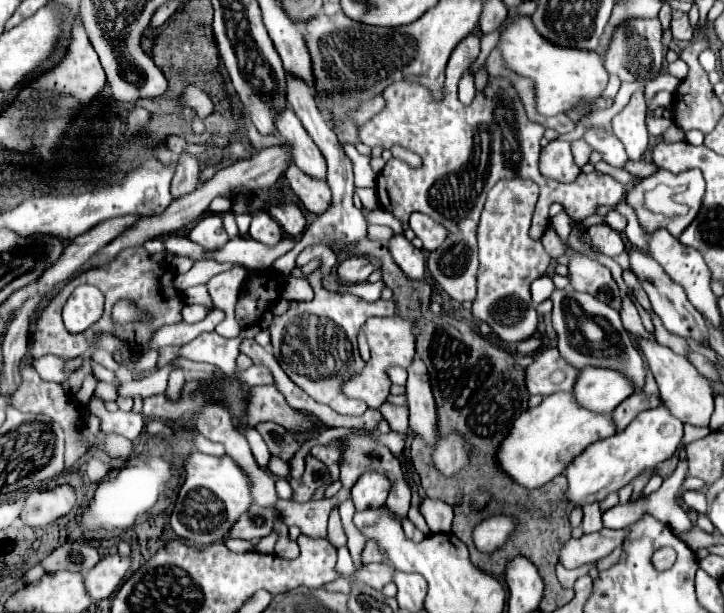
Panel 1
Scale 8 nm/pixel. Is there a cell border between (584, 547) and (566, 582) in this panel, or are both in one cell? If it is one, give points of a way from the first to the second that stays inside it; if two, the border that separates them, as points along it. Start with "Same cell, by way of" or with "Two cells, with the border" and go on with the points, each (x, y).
Two cells, with the border (559, 564), (562, 564), (566, 569), (569, 570), (575, 569), (576, 567), (586, 566), (589, 564), (594, 565)

